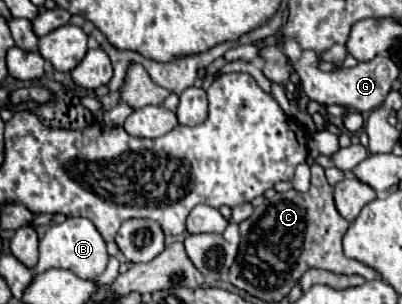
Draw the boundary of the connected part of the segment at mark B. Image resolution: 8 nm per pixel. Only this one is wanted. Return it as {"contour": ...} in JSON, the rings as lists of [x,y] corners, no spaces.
{"contour":[[[66,218],[62,224],[54,224],[46,230],[44,238],[40,240],[40,254],[34,272],[46,272],[50,268],[64,268],[72,270],[82,280],[92,280],[106,270],[108,252],[102,234],[96,230],[92,220],[88,218]]]}

